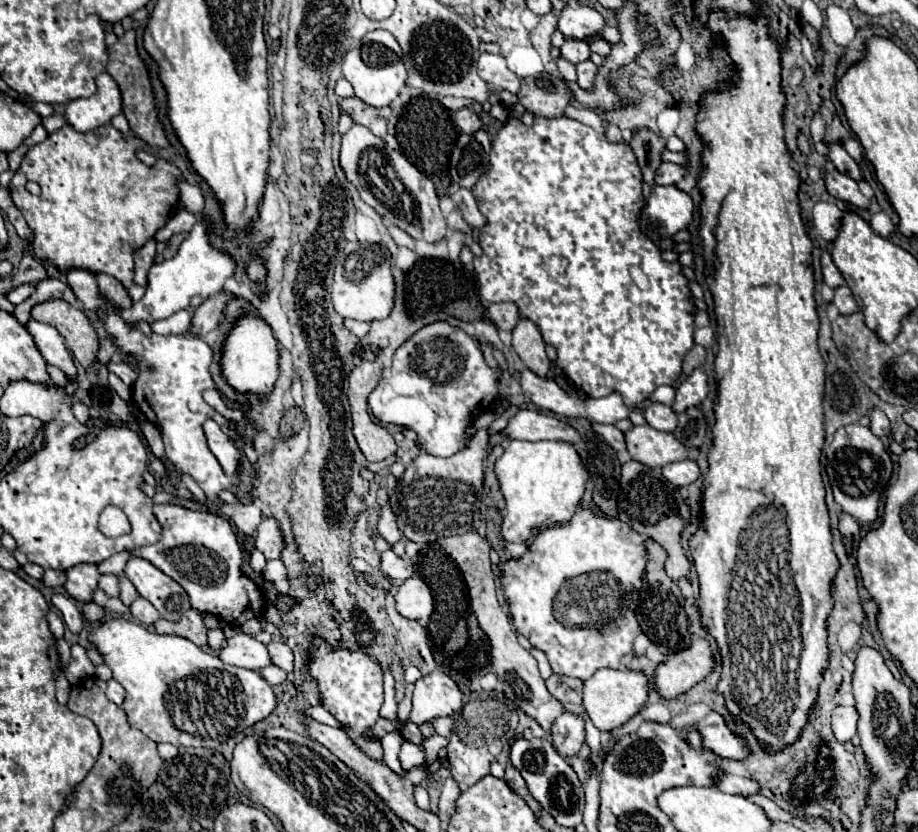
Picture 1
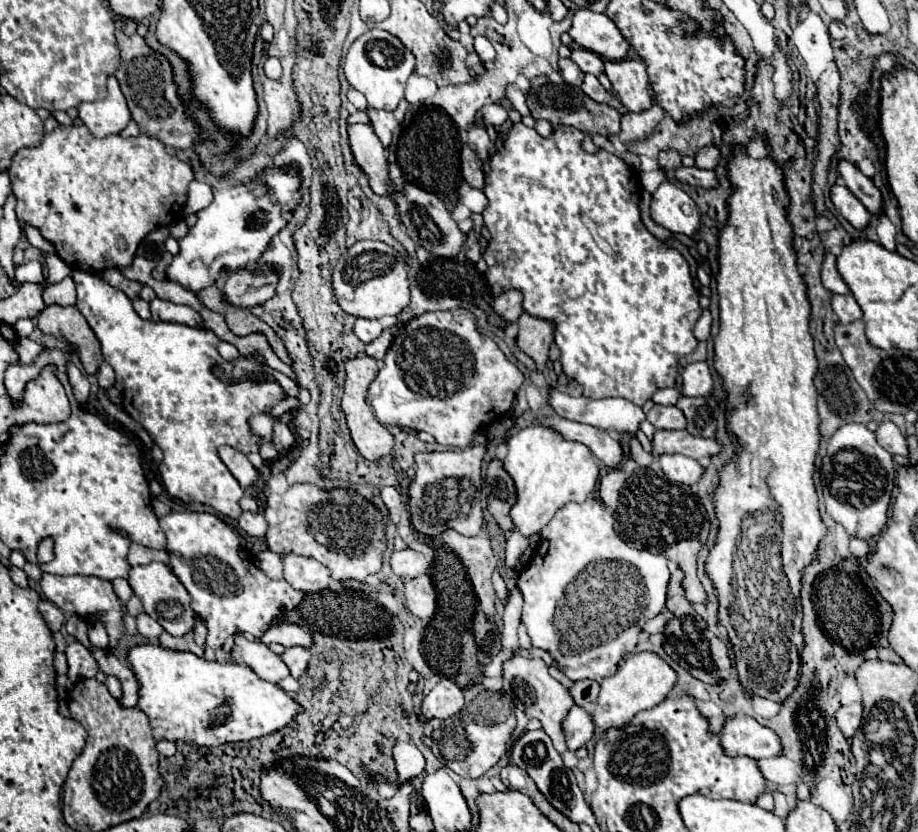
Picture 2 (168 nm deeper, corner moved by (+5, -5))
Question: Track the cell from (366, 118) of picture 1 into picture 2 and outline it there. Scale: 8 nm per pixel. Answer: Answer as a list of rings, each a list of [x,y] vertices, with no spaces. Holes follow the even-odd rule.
[[[401,101],[395,111],[377,111],[377,109],[371,109],[371,107],[365,109],[365,113],[369,117],[369,125],[373,127],[375,135],[381,139],[381,143],[385,147],[389,147],[391,133],[403,121],[405,111],[407,111],[407,101]]]

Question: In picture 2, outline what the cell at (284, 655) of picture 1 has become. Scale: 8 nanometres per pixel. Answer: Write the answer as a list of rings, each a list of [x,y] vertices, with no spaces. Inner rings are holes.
[[[289,647],[285,649],[285,653],[281,655],[283,663],[289,667],[291,671],[291,677],[299,679],[307,667],[307,661],[309,661],[309,653],[303,649],[303,647]]]

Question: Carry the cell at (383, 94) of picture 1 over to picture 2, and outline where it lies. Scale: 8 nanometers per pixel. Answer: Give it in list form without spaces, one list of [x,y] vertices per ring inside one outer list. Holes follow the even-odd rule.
[[[365,33],[361,35],[353,45],[351,49],[347,51],[345,55],[345,65],[343,65],[343,73],[345,73],[345,79],[349,81],[351,87],[355,87],[357,91],[361,91],[369,103],[369,107],[373,109],[385,109],[385,111],[391,111],[399,105],[399,101],[403,99],[403,91],[405,91],[405,83],[409,79],[409,75],[413,73],[413,57],[409,53],[409,59],[405,59],[405,63],[393,63],[397,67],[391,67],[391,63],[387,67],[379,67],[375,65],[375,61],[369,57],[371,55],[371,33]]]

